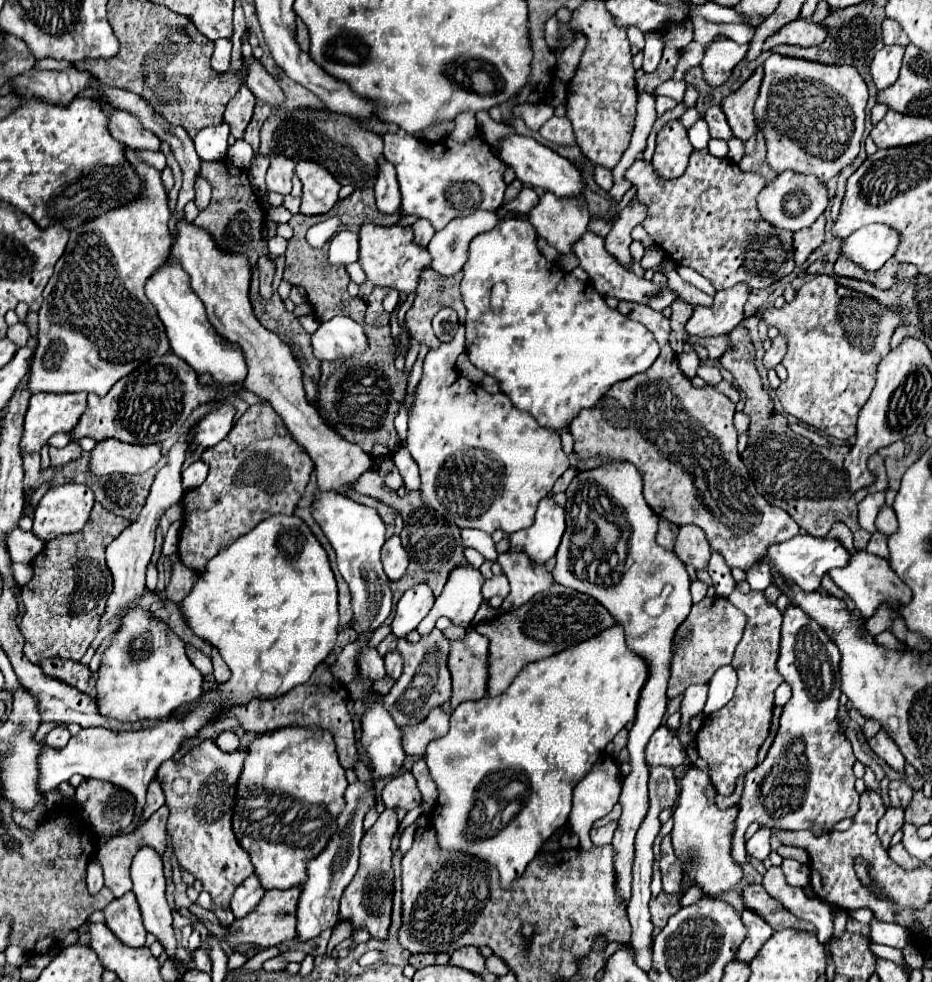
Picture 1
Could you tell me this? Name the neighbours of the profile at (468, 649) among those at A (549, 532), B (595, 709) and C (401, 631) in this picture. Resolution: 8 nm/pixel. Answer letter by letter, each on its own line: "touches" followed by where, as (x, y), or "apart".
A: apart
B: touches (469, 700)
C: apart

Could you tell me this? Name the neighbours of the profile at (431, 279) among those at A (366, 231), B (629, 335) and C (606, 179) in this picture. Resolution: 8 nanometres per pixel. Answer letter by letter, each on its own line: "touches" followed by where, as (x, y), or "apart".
A: touches (420, 275)
B: touches (459, 286)
C: apart

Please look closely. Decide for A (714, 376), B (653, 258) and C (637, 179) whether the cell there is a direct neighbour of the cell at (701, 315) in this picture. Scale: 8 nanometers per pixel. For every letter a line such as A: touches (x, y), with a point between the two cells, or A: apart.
A: apart
B: apart
C: touches (734, 285)

